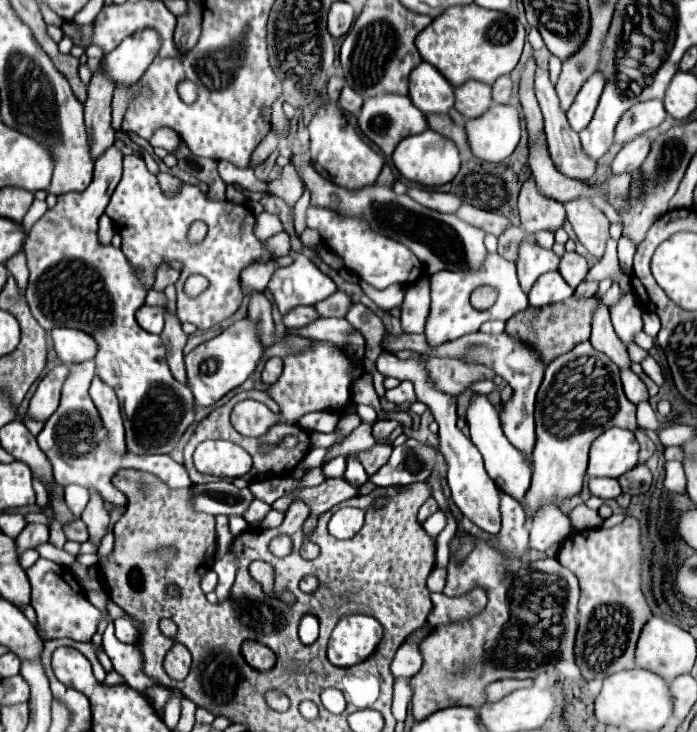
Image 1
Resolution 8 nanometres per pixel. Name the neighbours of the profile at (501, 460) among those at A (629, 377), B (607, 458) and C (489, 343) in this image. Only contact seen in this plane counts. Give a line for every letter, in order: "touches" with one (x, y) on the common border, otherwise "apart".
A: apart
B: apart
C: touches (509, 440)

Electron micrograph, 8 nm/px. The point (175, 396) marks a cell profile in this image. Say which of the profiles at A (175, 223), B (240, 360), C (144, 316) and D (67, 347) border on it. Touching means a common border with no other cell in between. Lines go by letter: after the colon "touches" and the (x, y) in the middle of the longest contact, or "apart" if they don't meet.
A: touches (134, 267)
B: touches (192, 393)
C: touches (141, 326)
D: touches (79, 330)

